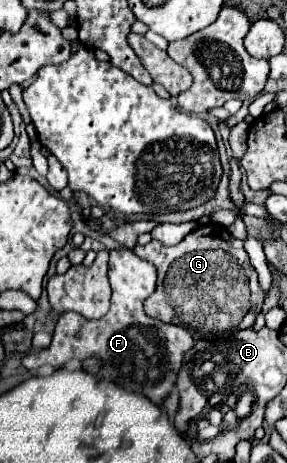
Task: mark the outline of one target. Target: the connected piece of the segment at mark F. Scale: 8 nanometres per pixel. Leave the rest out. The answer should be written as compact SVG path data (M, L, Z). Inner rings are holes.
M128 249L110 251L108 279L112 285L112 305L110 311L96 321L84 319L76 313L64 313L52 335L48 349L32 351L22 359L22 365L28 371L38 371L42 365L62 369L68 361L78 359L98 359L102 361L100 375L114 381L126 391L140 393L152 403L162 407L164 399L176 389L178 371L184 363L184 355L194 347L192 335L172 323L162 323L144 313L144 301L156 289L156 267Z

